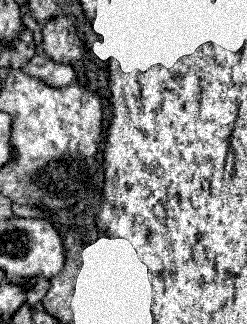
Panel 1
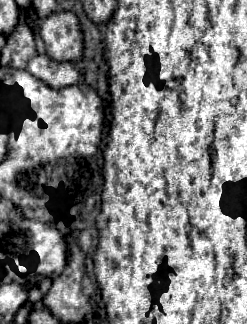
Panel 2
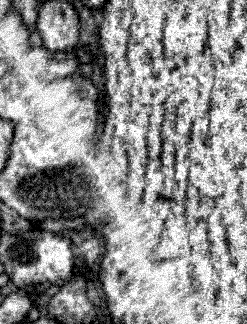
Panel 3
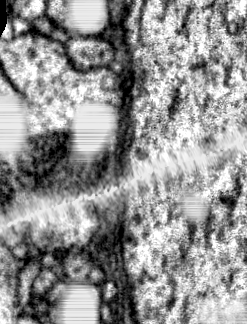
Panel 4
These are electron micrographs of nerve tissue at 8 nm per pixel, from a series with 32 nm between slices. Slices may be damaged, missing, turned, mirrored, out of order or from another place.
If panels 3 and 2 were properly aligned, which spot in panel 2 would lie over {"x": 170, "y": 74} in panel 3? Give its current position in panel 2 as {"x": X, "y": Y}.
{"x": 175, "y": 83}

